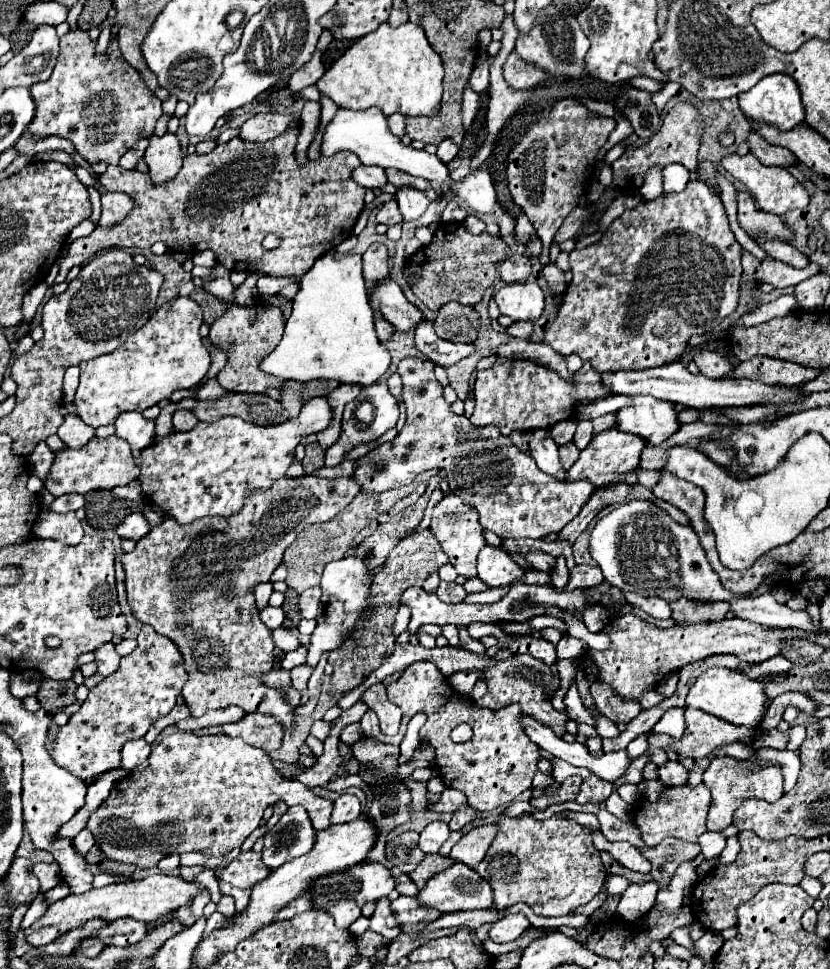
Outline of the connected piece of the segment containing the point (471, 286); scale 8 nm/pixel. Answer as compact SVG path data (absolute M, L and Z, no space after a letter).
M438 223L430 245L422 247L406 261L410 271L410 287L414 295L432 311L438 311L448 301L460 301L464 305L476 305L482 301L484 291L492 287L496 279L496 267L508 255L504 239L490 233L474 235L462 223Z

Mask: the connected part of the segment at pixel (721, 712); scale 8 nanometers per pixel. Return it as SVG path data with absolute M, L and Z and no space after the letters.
M708 669L704 675L700 675L698 683L692 685L688 697L686 697L686 707L702 709L710 715L716 715L732 725L740 727L758 727L768 711L770 699L766 697L764 683L748 679L746 675L730 669Z

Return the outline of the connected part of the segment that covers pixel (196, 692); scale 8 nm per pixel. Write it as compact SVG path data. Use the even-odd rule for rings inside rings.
M300 477L300 479L278 479L268 491L256 491L246 499L246 505L228 519L208 517L202 523L190 523L180 527L172 519L160 523L144 539L140 539L134 551L122 555L126 571L126 593L132 615L146 625L152 625L156 633L172 639L182 653L184 669L188 671L188 683L182 689L184 701L192 717L202 717L210 709L224 709L236 705L246 713L258 711L276 717L284 731L292 729L294 713L280 691L272 691L260 683L260 675L270 671L274 665L274 643L270 629L260 621L254 603L254 587L268 583L274 569L282 563L284 549L296 539L296 535L312 523L330 521L340 513L356 495L360 485L356 479L322 479L322 477Z

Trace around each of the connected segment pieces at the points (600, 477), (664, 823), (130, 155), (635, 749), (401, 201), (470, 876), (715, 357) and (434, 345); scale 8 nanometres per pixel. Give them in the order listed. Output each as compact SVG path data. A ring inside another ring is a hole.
M616 427L598 433L584 451L580 451L578 461L566 471L566 481L580 481L586 479L594 485L594 489L610 487L620 483L624 473L630 473L638 467L640 463L640 453L646 447L646 441L640 439L638 435L628 435L622 431L616 431Z
M706 785L666 787L664 795L656 803L650 803L646 799L640 801L634 813L634 823L640 829L642 839L648 847L656 847L664 837L678 837L690 843L698 843L698 837L706 833L706 815L710 805L712 805L712 795Z
M148 139L138 141L138 143L134 145L134 149L130 149L130 151L120 159L120 167L124 167L124 169L136 169L138 161L140 161L140 159L144 157L144 153L146 153L146 147L148 147Z
M640 735L638 739L634 739L634 741L628 745L626 753L628 753L630 761L634 761L634 759L638 759L640 755L644 755L644 751L646 751L646 749L648 749L648 741L646 741L646 735Z
M400 187L396 193L396 201L400 205L400 213L404 221L416 221L428 207L428 197L412 187Z
M454 863L452 869L434 875L418 895L424 907L442 913L490 909L494 905L492 887L468 865Z
M708 349L698 351L698 353L694 355L694 363L698 365L700 373L706 375L706 377L710 377L710 379L720 379L720 377L724 377L728 371L734 369L732 363L730 363L726 357L722 357L722 355L716 353L716 351L708 351Z
M426 319L418 323L414 343L420 353L424 353L430 361L442 367L450 367L476 351L476 345L462 345L462 343L450 343L440 339L434 331L434 323Z

